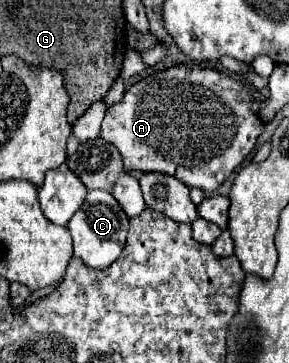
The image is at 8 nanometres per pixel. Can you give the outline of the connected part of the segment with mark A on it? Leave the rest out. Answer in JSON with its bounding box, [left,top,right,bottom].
[99,62,263,194]

